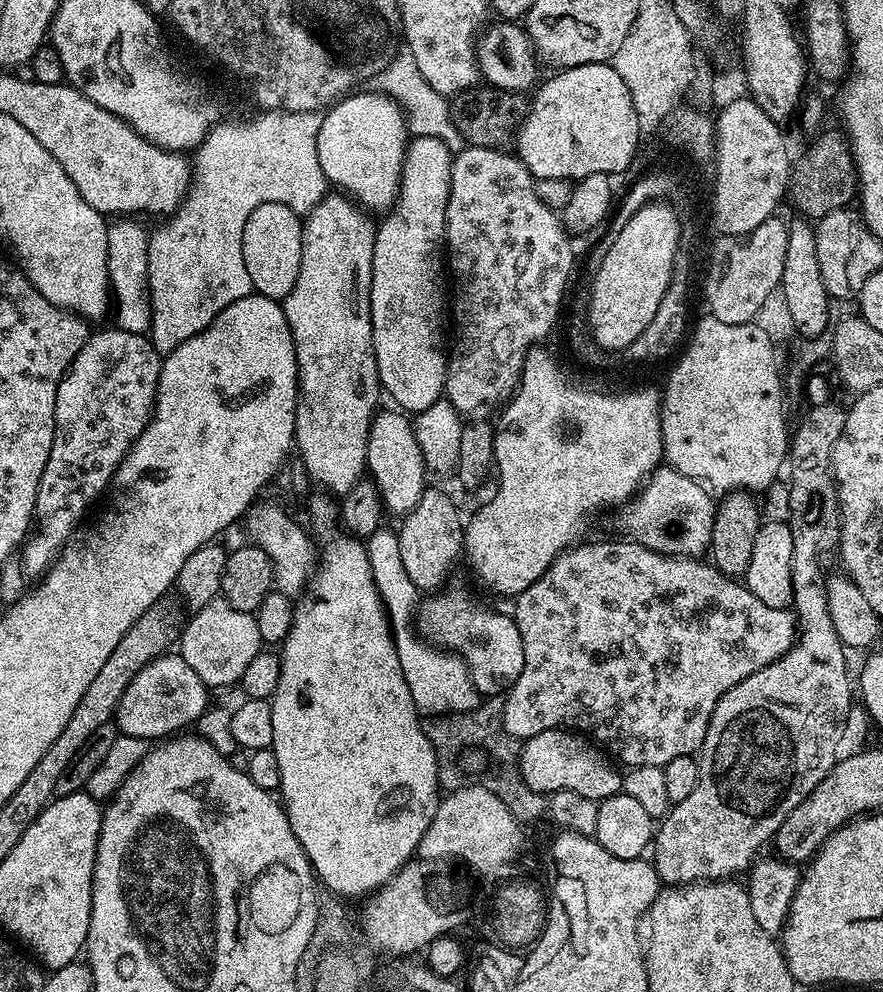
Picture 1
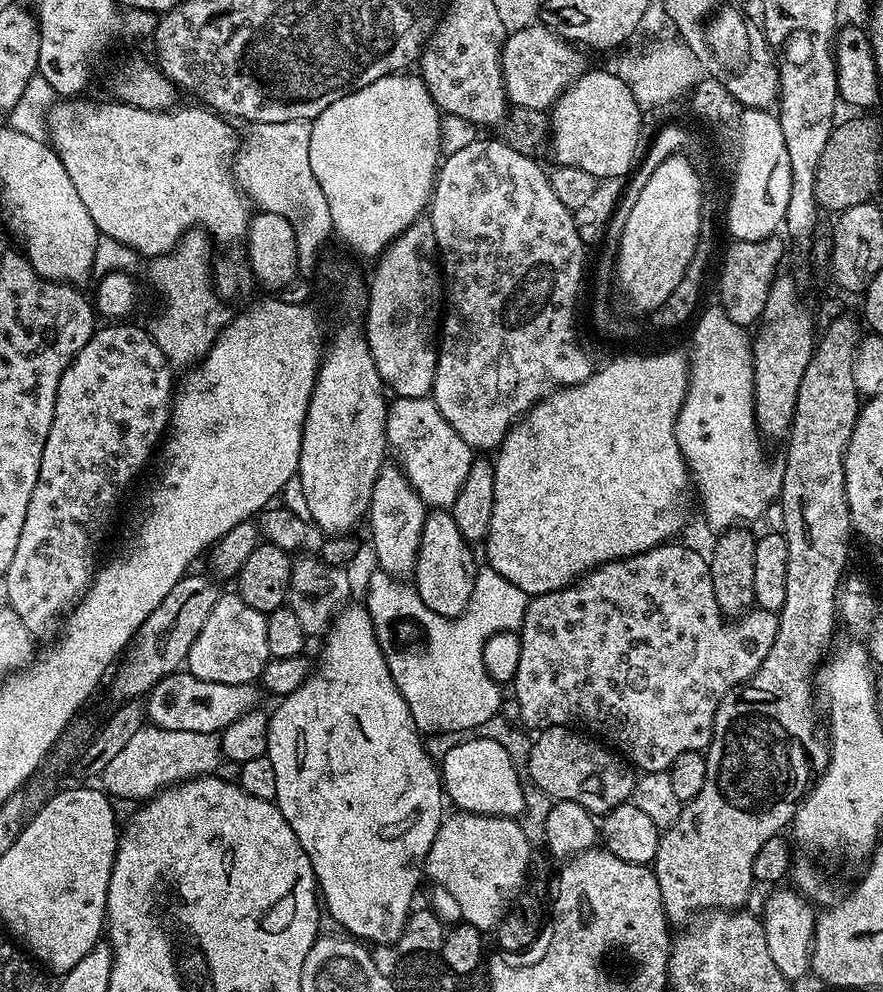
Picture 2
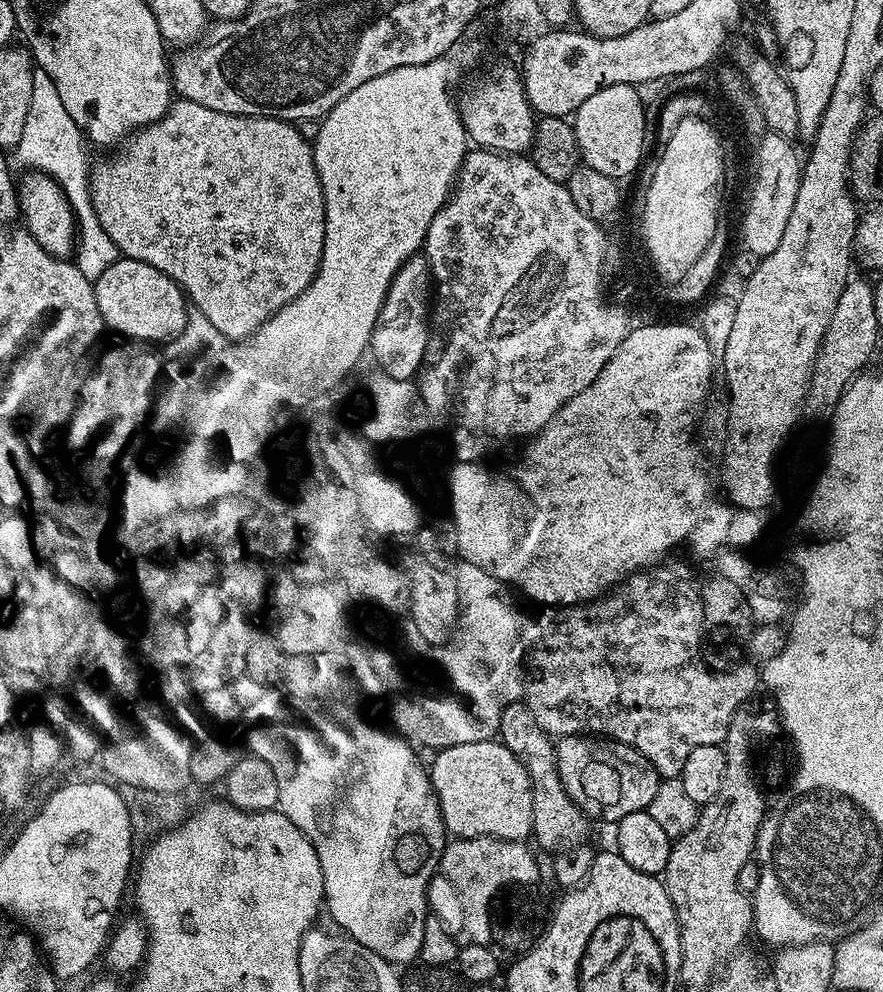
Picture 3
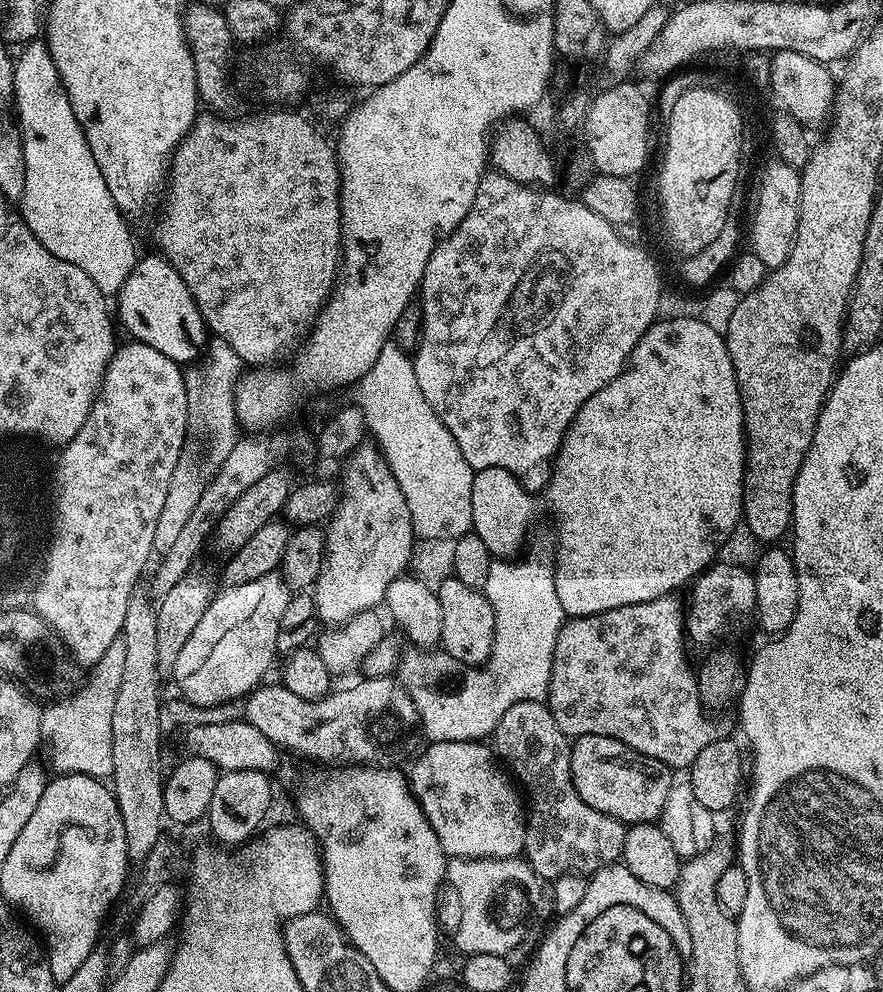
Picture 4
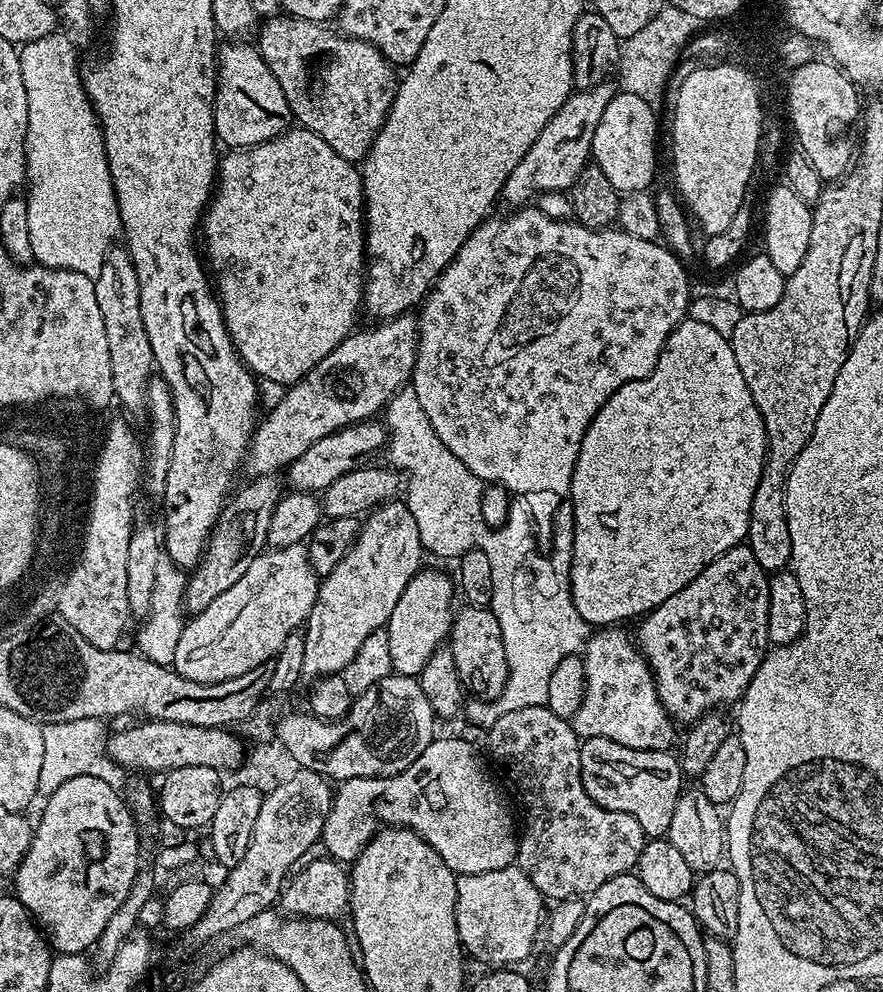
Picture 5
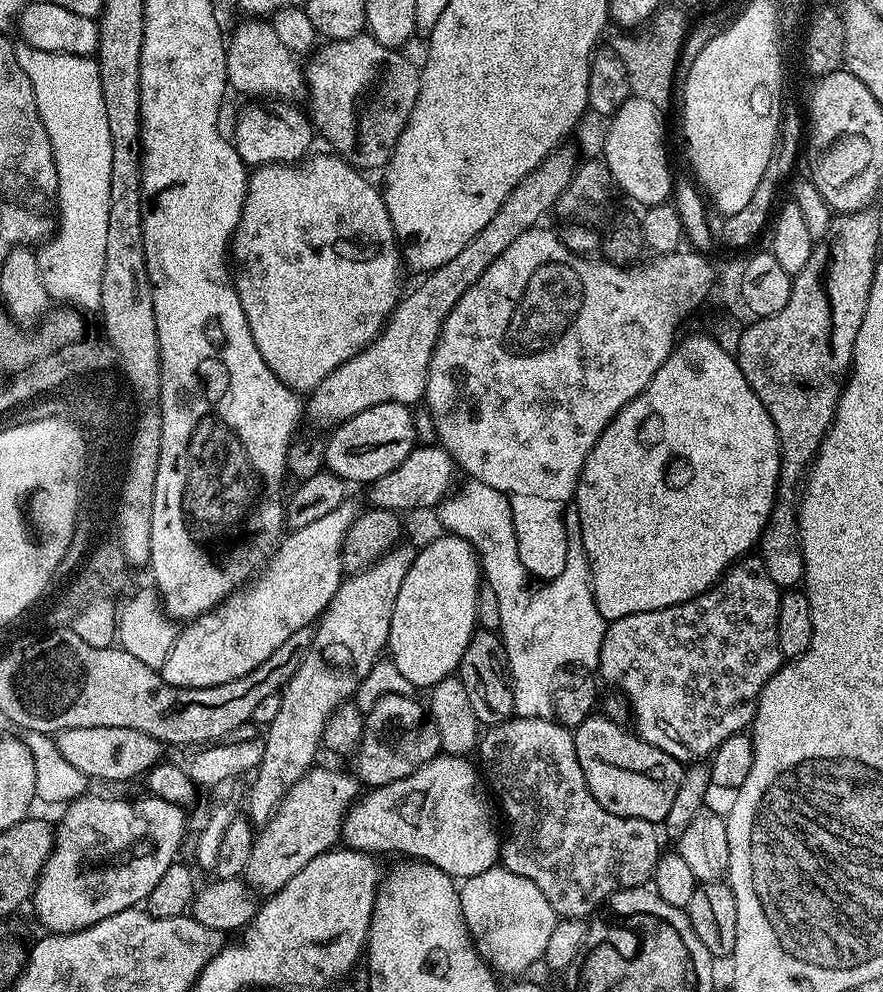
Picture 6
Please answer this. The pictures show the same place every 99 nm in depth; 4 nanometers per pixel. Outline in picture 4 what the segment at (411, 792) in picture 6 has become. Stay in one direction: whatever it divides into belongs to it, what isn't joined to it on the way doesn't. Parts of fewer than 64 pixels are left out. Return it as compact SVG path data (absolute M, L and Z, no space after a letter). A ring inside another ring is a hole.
M447 740L441 744L432 742L427 746L429 748L410 771L410 787L420 801L420 809L426 814L430 826L434 826L434 834L438 834L438 842L442 842L444 855L457 860L519 857L524 851L527 811L517 785L501 766L493 749L481 741Z

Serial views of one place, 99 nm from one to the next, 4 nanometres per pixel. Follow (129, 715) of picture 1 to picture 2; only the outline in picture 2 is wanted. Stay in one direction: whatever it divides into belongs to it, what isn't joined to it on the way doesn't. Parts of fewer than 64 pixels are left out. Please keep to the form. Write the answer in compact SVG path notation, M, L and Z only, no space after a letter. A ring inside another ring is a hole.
M187 670L171 672L166 678L156 683L146 695L146 716L155 727L162 730L190 730L191 732L219 733L234 718L253 711L260 700L261 693L256 693L257 685L223 684L199 680Z

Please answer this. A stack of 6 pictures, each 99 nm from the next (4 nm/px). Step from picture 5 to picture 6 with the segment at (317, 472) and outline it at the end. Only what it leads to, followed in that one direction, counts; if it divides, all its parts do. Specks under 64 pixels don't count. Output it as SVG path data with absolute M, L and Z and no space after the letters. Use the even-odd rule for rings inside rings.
M382 402L382 406L370 406L370 410L362 410L362 414L354 414L331 429L332 437L327 437L326 468L327 471L345 482L353 480L356 484L371 486L378 478L390 474L394 466L406 458L412 449L417 447L416 416L413 409L398 402Z

